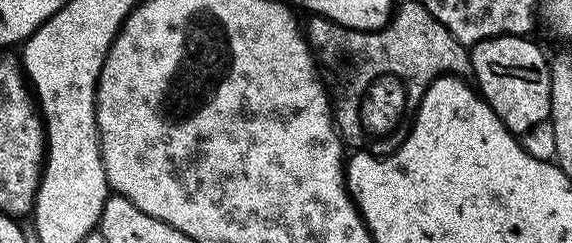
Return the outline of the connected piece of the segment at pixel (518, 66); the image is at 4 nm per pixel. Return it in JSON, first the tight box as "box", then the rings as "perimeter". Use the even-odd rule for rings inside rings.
{"box":[470,36,550,136],"perimeter":[[[500,36],[478,42],[470,50],[470,69],[480,97],[496,112],[506,129],[515,136],[526,134],[536,124],[550,116],[550,64],[545,54],[530,36]]]}

